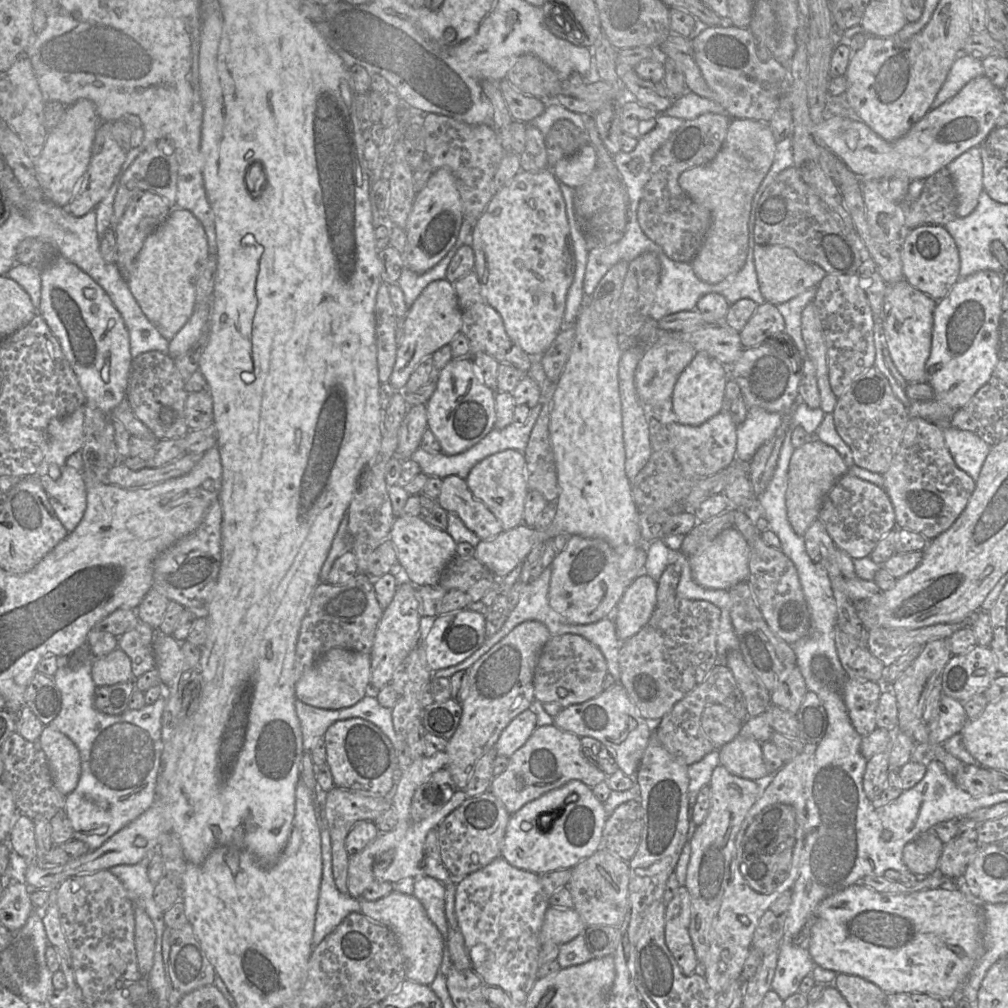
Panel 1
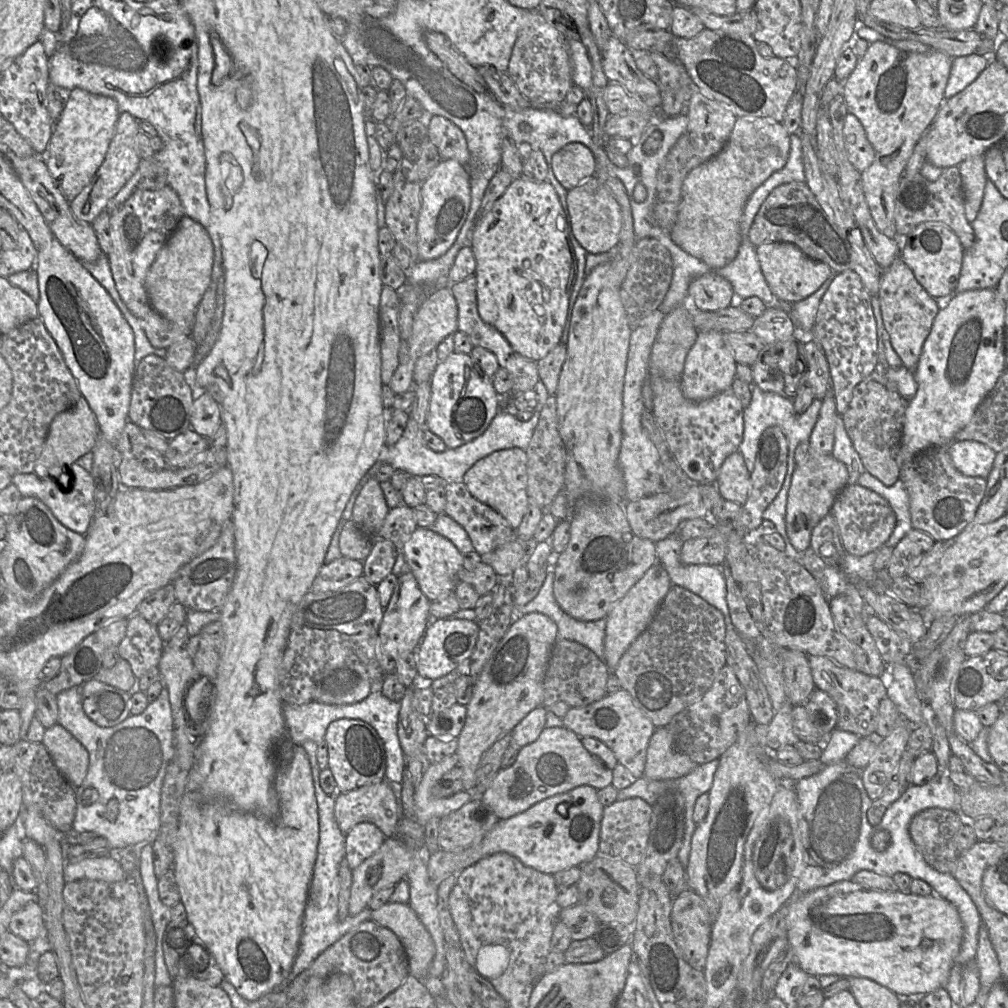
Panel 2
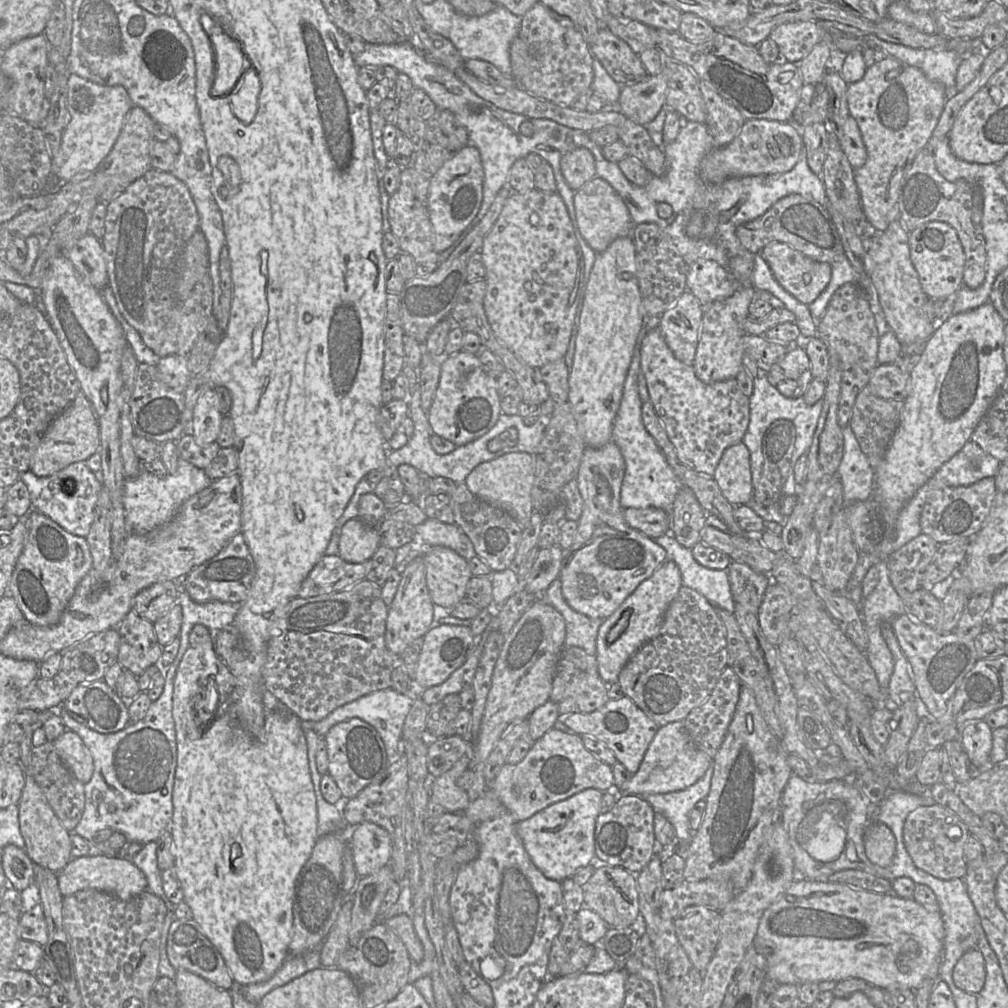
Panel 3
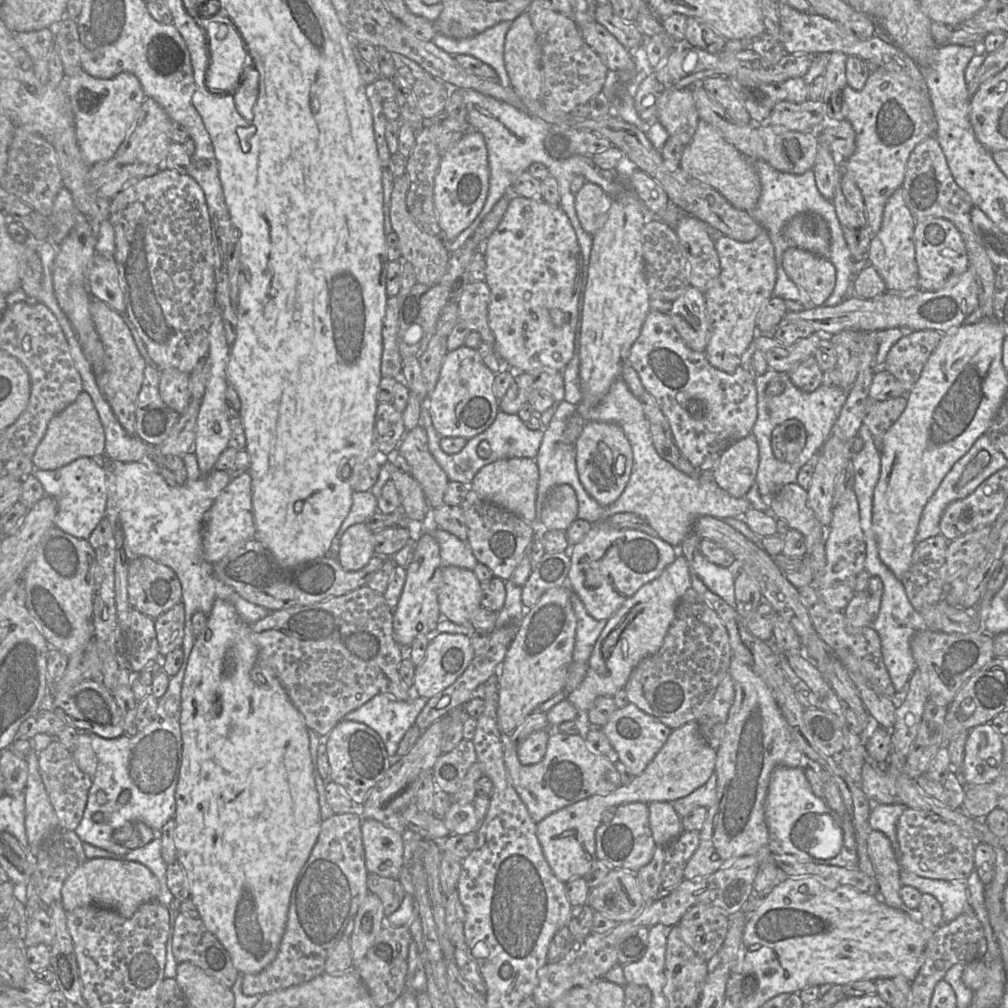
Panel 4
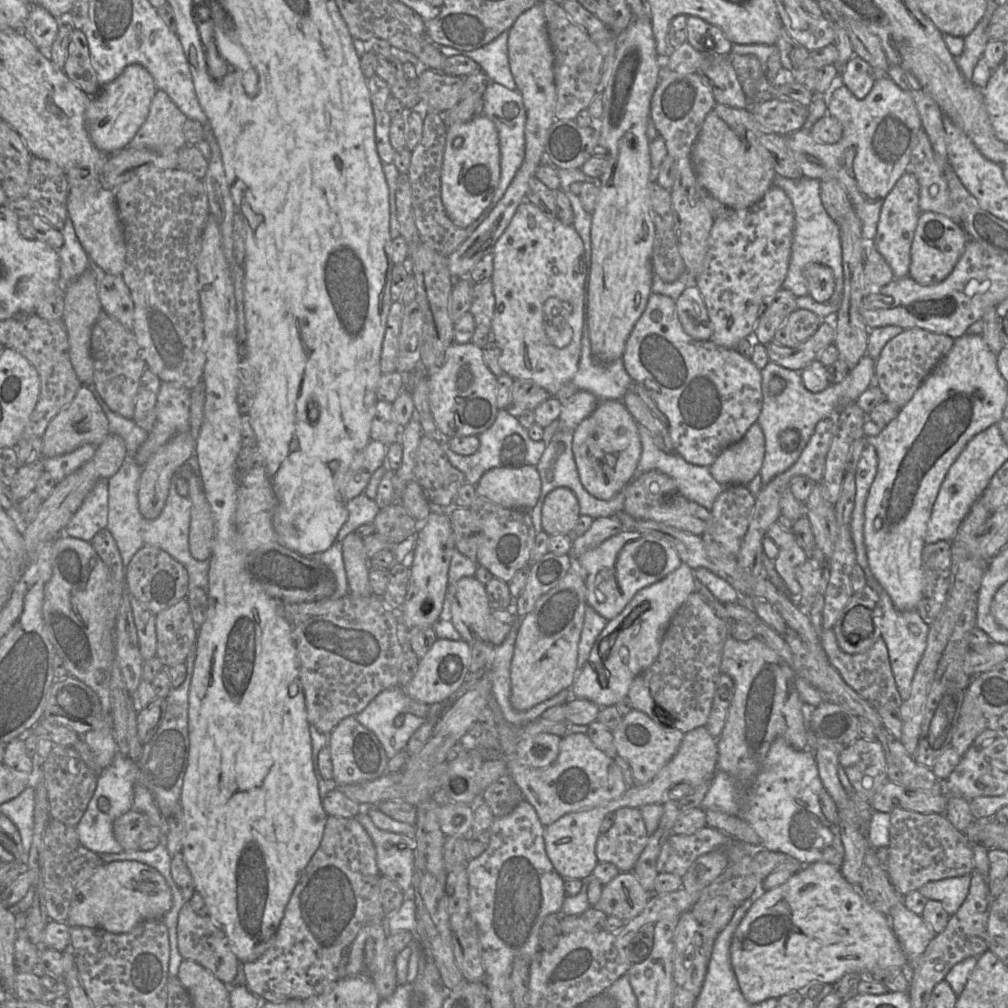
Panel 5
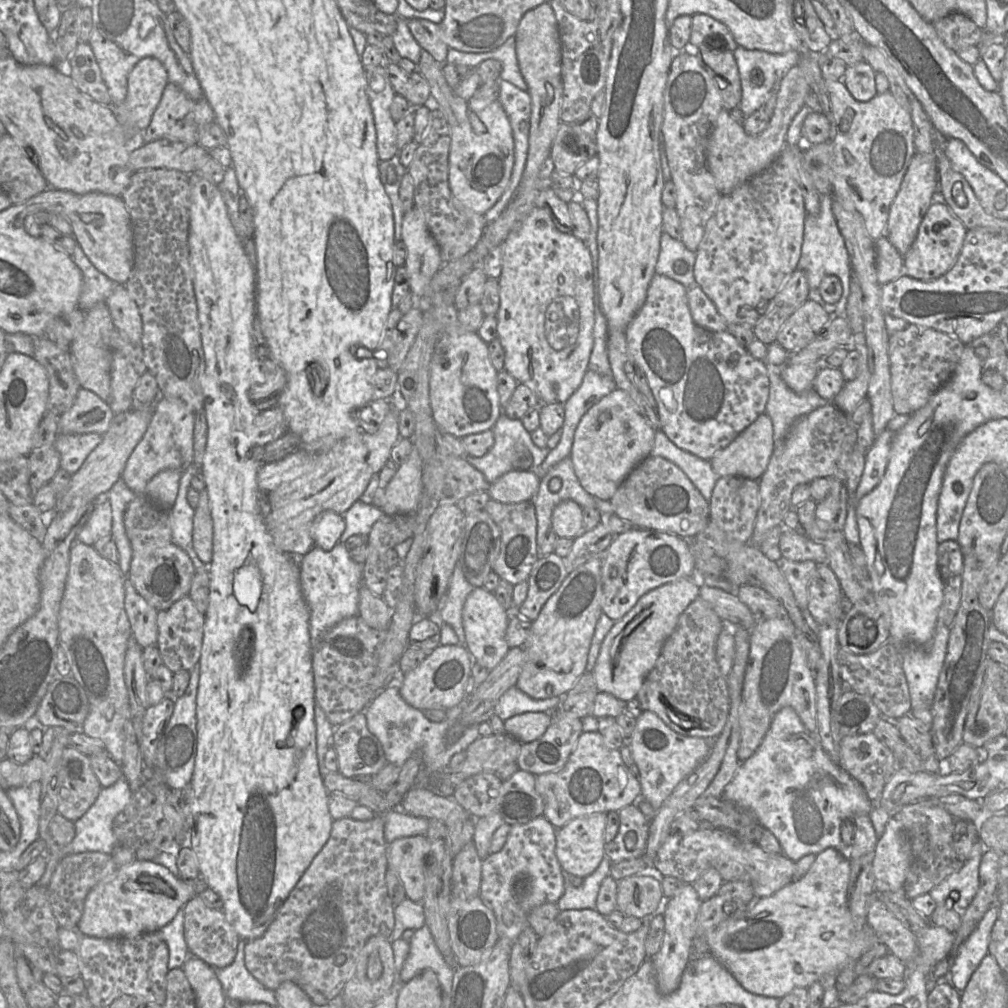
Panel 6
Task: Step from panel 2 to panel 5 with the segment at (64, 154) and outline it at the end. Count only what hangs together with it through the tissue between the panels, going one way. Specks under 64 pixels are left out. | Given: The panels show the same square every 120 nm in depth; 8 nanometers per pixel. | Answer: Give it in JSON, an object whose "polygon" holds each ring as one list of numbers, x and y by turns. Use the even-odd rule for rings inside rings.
{"polygon":[[130,64,116,79,101,86,97,95,90,96,84,122,96,148,106,154,115,154,127,148,145,122,156,92,157,87,148,70,140,64]]}

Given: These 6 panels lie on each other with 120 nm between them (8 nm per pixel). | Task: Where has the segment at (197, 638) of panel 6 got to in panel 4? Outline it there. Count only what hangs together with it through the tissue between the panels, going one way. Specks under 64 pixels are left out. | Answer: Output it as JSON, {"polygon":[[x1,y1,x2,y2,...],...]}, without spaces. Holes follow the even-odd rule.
{"polygon":[[182,602,155,619,156,637,162,658,182,647,184,626,185,607]]}

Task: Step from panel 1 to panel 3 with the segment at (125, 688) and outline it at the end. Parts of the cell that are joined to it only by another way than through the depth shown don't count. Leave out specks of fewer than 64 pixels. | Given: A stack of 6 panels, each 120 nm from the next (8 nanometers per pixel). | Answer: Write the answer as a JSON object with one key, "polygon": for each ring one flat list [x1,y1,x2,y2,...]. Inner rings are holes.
{"polygon":[[105,681,77,686,61,706,73,719,102,733,115,733,130,723,128,701]]}

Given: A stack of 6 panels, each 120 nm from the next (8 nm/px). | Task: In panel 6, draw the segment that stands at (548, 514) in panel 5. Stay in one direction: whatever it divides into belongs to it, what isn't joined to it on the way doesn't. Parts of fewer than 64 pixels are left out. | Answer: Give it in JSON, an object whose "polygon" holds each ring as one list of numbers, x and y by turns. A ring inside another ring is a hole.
{"polygon":[[564,500,552,511,551,528,558,538,572,538,583,529,583,508,573,500]]}

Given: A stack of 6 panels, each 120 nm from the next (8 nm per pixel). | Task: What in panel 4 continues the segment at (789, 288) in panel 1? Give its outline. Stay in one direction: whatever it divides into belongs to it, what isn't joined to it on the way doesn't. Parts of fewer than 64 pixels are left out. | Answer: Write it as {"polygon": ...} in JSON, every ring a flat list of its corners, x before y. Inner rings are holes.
{"polygon":[[790,246,783,253,782,267,812,305,823,305,834,289,835,267,825,257]]}

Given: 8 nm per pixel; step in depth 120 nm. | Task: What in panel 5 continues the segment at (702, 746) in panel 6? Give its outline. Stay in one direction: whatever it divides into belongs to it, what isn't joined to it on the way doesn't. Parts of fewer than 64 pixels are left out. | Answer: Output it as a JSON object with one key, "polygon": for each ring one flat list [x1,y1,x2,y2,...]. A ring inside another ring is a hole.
{"polygon":[[636,709,623,716,620,724,612,730,612,734,617,754,627,760,631,767,634,785,650,782,673,758,684,737,681,731,662,726]]}

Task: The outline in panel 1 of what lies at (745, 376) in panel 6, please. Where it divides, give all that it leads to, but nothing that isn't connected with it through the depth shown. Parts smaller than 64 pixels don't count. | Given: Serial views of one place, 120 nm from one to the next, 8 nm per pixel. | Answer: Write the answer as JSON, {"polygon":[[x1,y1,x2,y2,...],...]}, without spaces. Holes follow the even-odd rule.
{"polygon":[[725,402,724,409,711,419,699,426,684,425,670,416,666,420,671,449,674,457,680,465,683,473,689,478,706,478,730,466,736,459,737,450,737,429,738,426,733,422,730,415,730,403]]}

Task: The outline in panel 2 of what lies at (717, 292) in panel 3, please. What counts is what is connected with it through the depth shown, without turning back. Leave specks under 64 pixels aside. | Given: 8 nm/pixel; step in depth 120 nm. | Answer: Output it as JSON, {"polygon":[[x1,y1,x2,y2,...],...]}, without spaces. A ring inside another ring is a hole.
{"polygon":[[710,270,691,282,688,304,699,311,717,311,729,307,733,295,731,283,714,270]]}

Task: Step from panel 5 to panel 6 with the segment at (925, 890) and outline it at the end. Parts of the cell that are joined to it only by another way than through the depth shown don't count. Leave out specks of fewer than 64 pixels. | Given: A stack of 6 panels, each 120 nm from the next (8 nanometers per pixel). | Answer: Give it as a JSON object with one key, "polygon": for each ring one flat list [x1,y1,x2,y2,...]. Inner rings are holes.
{"polygon":[[978,836,963,867,929,892,937,906,946,906,958,914,963,914,978,890,979,866,985,850]]}

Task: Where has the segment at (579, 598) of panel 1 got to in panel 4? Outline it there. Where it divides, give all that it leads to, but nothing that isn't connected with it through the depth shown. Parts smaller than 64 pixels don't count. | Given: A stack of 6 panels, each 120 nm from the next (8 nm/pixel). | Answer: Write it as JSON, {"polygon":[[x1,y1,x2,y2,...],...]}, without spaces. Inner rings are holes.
{"polygon":[[587,422,574,446,578,477,586,492,600,505,615,502,624,491,633,466,632,449,621,427,614,423],[606,520,592,524,587,535,564,553,571,561,567,584,580,598,588,614,598,621,607,621,640,587,654,580,672,564,679,554,676,547,658,536,634,529,616,529,611,527]]}

